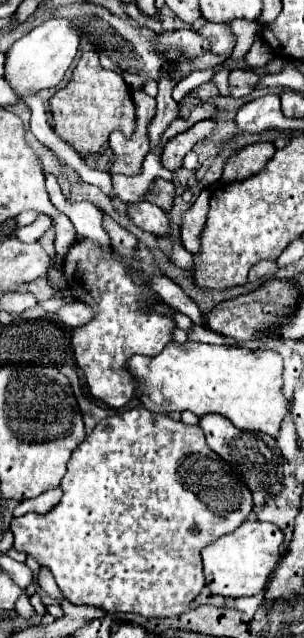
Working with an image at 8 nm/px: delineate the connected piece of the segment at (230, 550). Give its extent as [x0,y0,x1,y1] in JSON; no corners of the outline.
[202,520,284,598]

